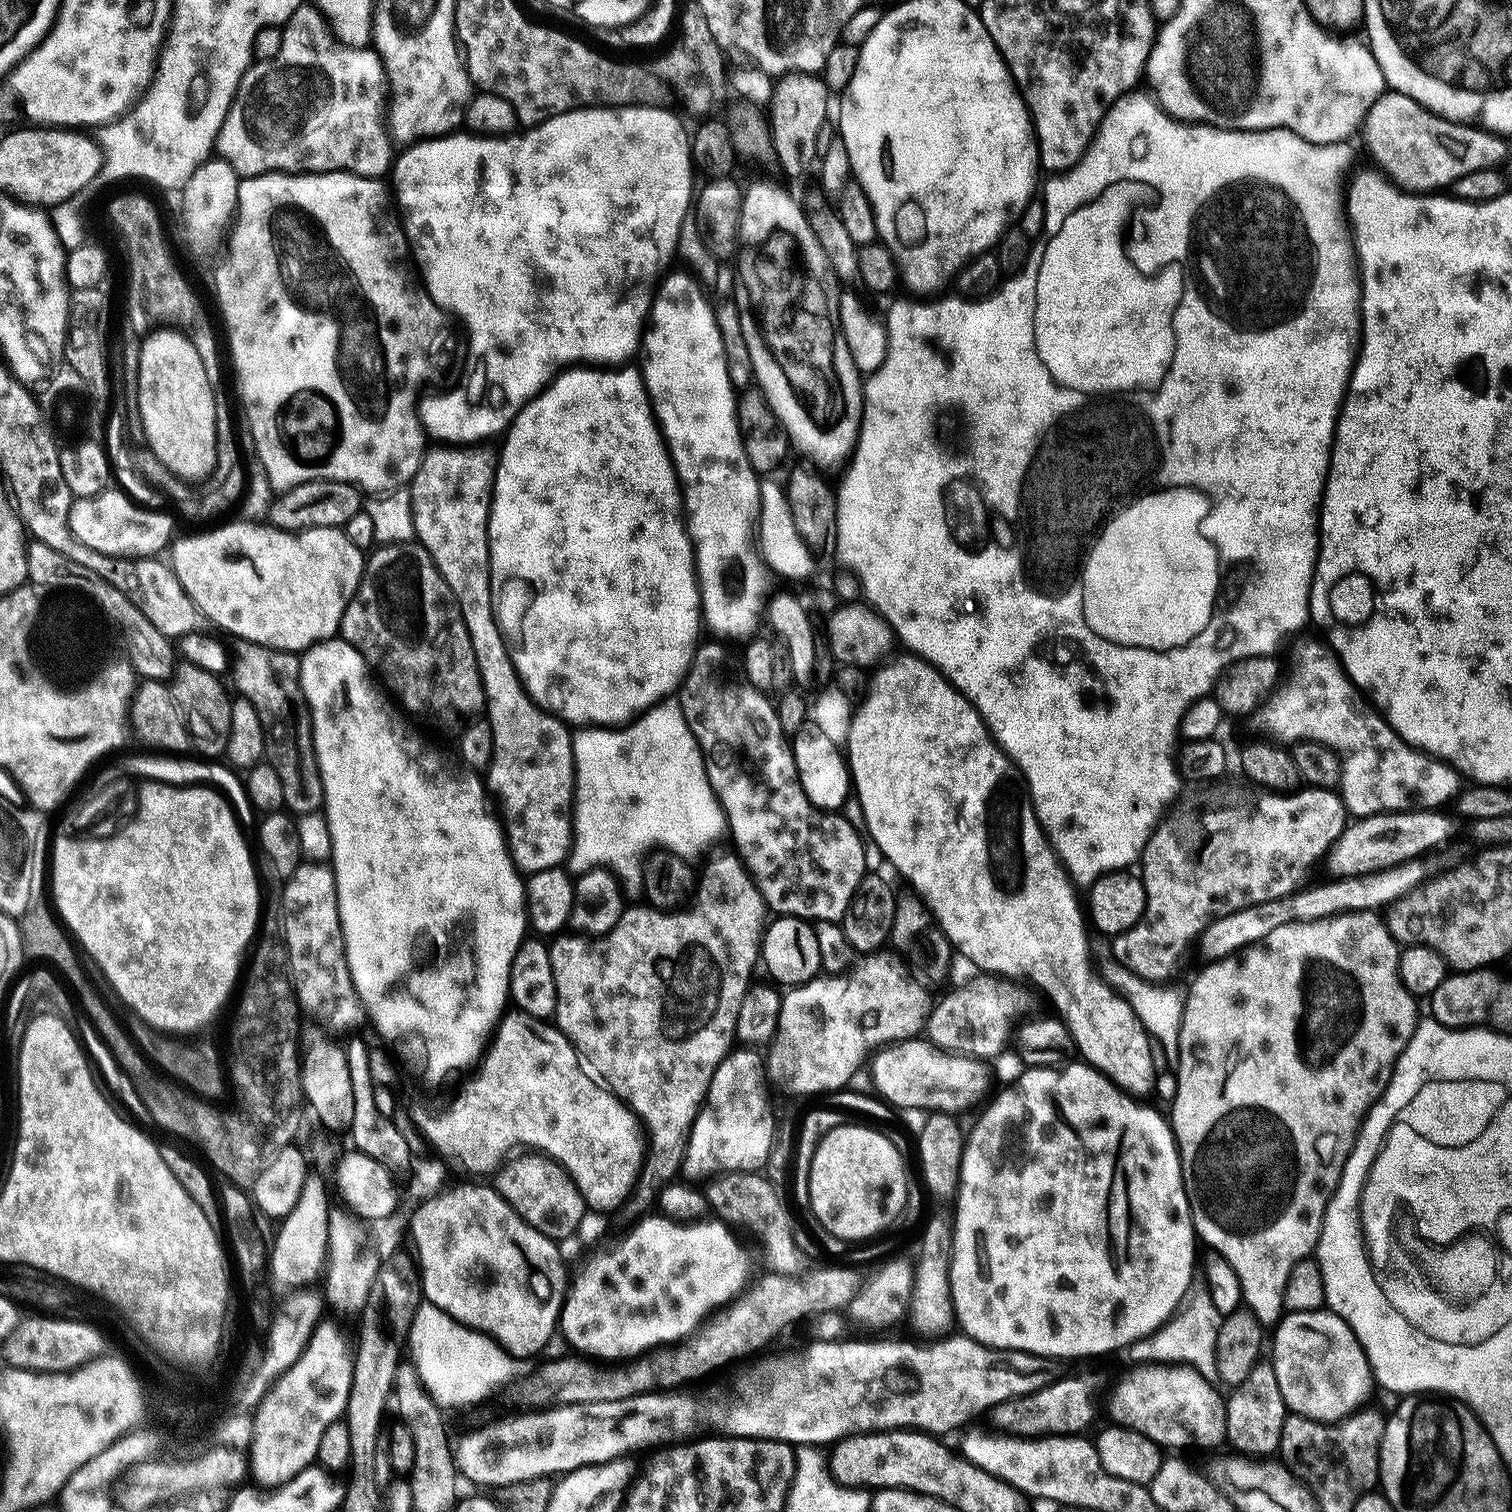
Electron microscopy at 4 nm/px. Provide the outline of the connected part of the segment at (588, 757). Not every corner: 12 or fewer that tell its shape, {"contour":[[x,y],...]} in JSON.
{"contour":[[679,699],[573,731],[569,873],[629,897],[724,811]]}

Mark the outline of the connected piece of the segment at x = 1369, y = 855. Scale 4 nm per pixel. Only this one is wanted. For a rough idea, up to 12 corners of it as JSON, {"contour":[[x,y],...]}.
{"contour":[[1444,810],[1353,819],[1332,843],[1333,877],[1415,860],[1452,836]]}

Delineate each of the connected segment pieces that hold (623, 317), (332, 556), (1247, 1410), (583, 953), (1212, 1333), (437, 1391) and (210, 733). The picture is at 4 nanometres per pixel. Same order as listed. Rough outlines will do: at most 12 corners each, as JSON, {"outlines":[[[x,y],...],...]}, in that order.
{"outlines":[[[668,108],[415,141],[415,271],[498,432],[637,355],[694,204]],[[339,528],[173,539],[207,623],[303,654],[339,633],[366,556]],[[1271,1363],[1227,1393],[1226,1440],[1244,1458],[1277,1451],[1289,1415]],[[735,851],[689,908],[548,944],[555,1027],[677,1179],[766,905]],[[1193,1279],[1157,1332],[1135,1340],[1137,1365],[1185,1364],[1219,1385],[1221,1319]],[[438,1306],[408,1331],[441,1409],[476,1404],[521,1361]],[[180,662],[170,673],[192,748],[227,753],[233,697],[219,675]]]}

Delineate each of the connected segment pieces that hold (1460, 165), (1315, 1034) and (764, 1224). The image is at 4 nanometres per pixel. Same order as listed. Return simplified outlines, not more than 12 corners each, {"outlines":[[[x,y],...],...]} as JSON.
{"outlines":[[[1384,91],[1362,125],[1397,188],[1451,189],[1509,159],[1505,137]],[[1375,911],[1186,988],[1170,1123],[1263,1326],[1418,1023]],[[758,1172],[702,1190],[725,1223],[760,1238],[769,1271],[803,1269],[794,1220]]]}

